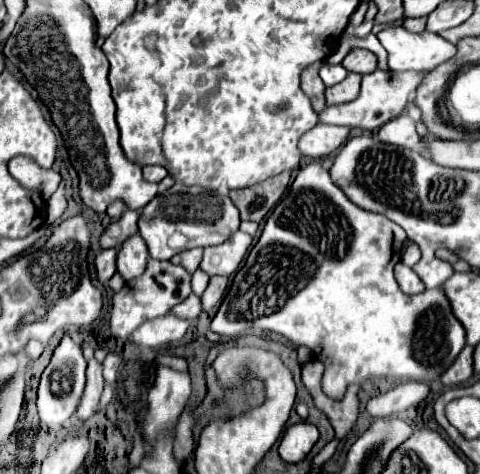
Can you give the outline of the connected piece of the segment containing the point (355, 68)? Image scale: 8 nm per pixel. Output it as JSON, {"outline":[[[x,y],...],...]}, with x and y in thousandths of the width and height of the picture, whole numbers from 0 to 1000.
{"outline":[[[731,105],[719,127],[715,139],[727,152],[744,152],[744,156],[769,156],[777,148],[785,148],[785,122],[777,110],[769,105]]]}

